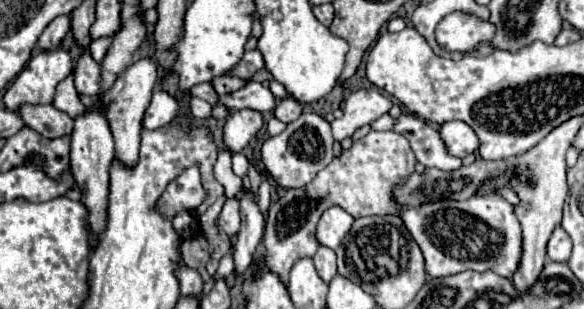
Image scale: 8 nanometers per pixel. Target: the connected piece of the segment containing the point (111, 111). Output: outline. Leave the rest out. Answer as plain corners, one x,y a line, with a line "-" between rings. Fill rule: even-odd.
150,58
138,60
122,76
118,76
118,80
114,82
114,88
110,88
110,92
106,92
106,96
102,96
102,104
106,104
106,120
110,120
110,130
114,136
116,160
122,160
122,164
126,164
126,168
134,168
134,164
138,164
142,116
150,104
156,82
158,82
156,62

